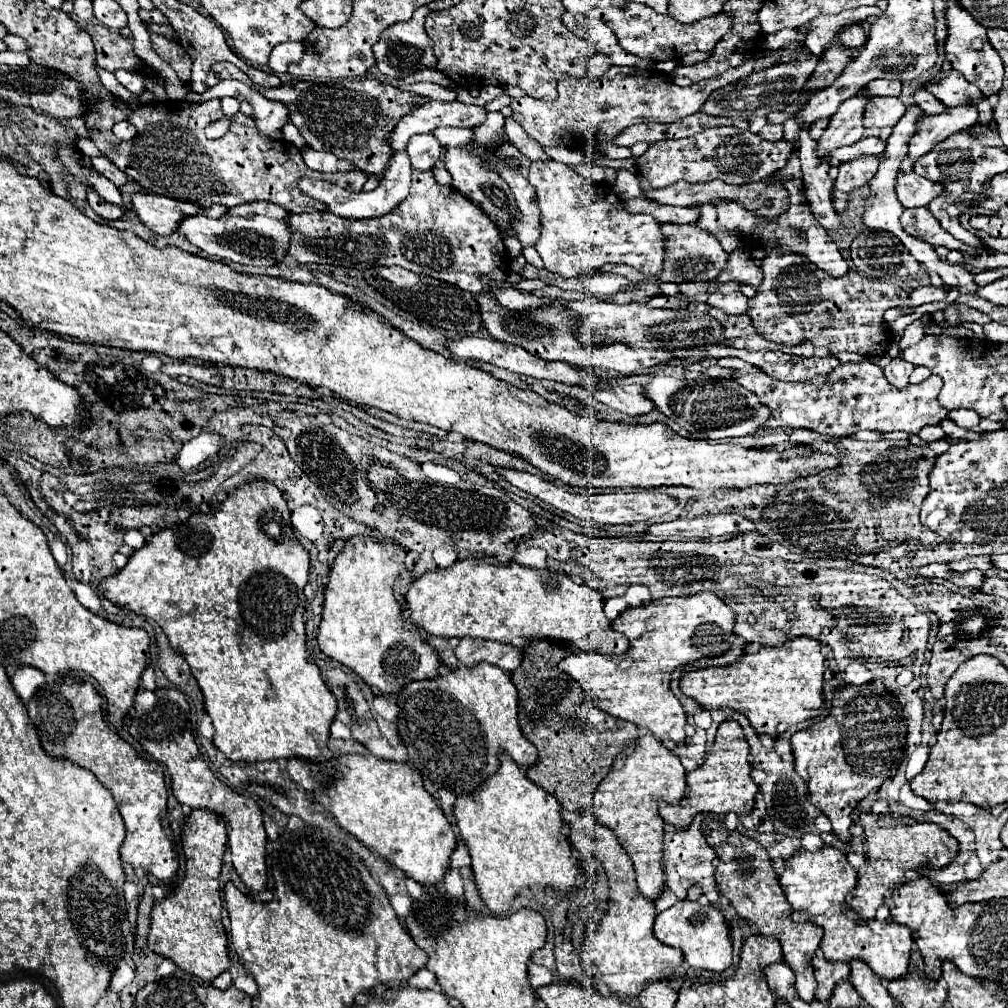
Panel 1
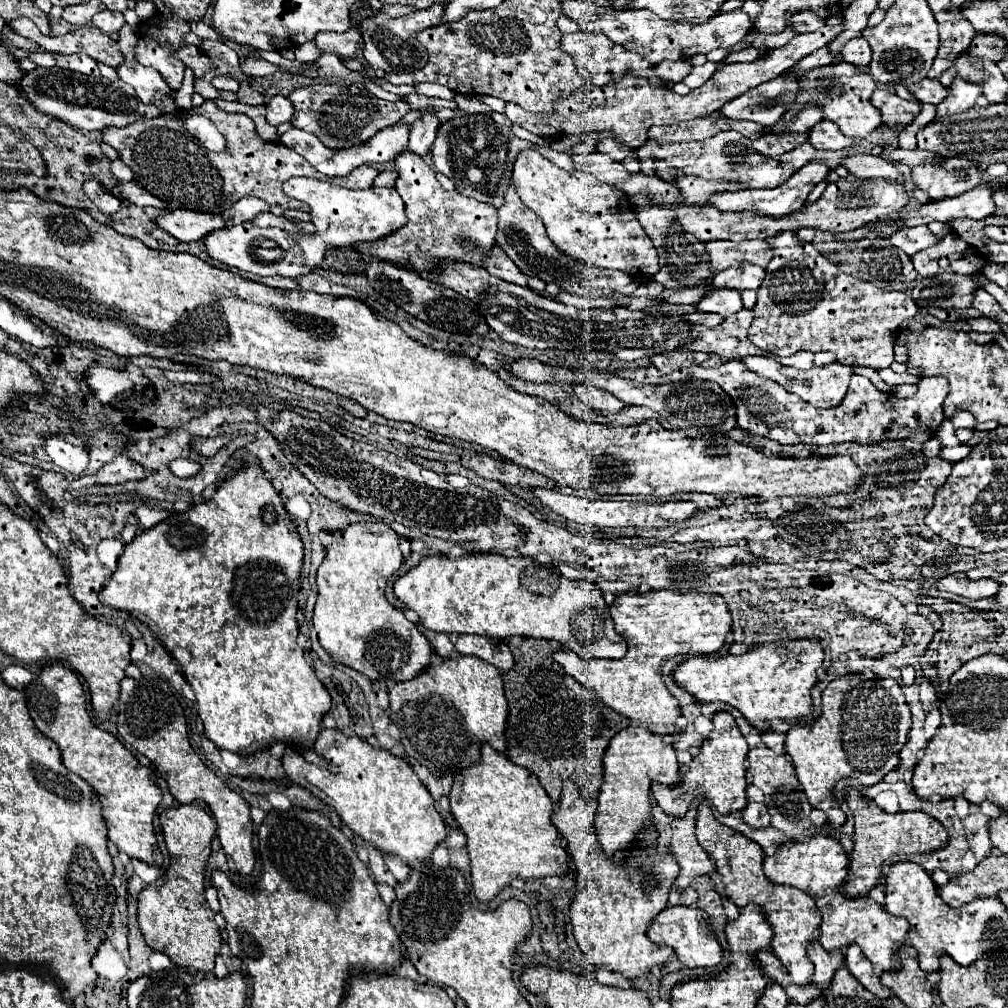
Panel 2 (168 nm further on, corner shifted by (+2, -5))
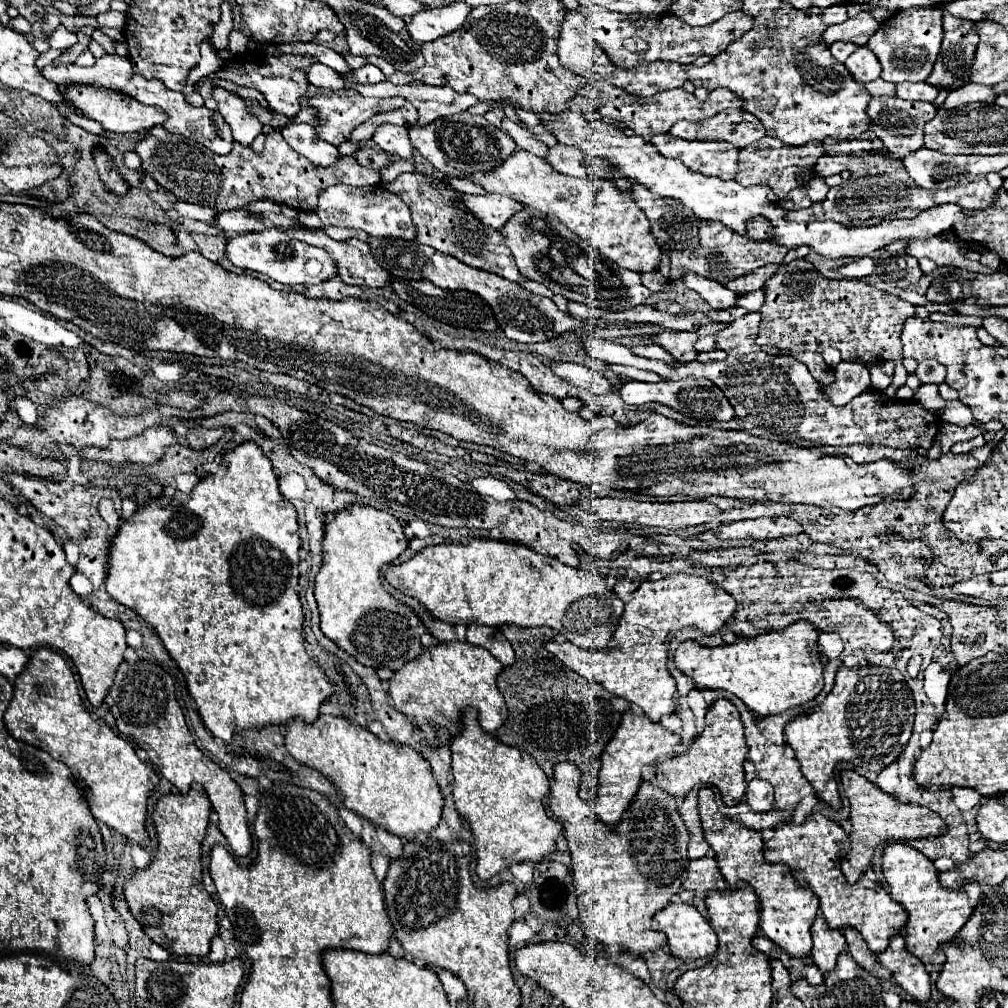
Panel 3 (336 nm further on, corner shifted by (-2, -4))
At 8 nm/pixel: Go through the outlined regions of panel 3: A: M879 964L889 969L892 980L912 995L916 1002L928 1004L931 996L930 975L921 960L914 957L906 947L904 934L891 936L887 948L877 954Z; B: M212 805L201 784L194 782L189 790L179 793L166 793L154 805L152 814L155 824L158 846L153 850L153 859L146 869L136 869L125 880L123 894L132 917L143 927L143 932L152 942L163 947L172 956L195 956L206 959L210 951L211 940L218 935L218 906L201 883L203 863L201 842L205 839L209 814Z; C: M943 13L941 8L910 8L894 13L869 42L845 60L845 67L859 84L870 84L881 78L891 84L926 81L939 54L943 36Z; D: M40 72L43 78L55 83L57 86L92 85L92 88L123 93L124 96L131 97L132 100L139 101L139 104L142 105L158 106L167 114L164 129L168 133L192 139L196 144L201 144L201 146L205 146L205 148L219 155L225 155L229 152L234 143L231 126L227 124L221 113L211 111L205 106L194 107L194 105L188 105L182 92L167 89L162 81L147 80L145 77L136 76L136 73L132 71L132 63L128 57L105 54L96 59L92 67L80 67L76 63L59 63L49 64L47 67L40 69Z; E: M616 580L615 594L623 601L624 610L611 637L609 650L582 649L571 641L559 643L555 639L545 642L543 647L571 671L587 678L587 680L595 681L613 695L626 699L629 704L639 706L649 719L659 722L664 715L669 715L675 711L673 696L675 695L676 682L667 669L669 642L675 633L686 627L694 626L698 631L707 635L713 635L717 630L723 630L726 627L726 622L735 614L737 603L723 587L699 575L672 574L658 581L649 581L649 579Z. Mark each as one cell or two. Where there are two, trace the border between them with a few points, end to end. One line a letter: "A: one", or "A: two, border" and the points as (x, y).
A: one
B: one
C: two, border (866, 43), (866, 46), (874, 54), (881, 67), (880, 77)
D: one
E: one

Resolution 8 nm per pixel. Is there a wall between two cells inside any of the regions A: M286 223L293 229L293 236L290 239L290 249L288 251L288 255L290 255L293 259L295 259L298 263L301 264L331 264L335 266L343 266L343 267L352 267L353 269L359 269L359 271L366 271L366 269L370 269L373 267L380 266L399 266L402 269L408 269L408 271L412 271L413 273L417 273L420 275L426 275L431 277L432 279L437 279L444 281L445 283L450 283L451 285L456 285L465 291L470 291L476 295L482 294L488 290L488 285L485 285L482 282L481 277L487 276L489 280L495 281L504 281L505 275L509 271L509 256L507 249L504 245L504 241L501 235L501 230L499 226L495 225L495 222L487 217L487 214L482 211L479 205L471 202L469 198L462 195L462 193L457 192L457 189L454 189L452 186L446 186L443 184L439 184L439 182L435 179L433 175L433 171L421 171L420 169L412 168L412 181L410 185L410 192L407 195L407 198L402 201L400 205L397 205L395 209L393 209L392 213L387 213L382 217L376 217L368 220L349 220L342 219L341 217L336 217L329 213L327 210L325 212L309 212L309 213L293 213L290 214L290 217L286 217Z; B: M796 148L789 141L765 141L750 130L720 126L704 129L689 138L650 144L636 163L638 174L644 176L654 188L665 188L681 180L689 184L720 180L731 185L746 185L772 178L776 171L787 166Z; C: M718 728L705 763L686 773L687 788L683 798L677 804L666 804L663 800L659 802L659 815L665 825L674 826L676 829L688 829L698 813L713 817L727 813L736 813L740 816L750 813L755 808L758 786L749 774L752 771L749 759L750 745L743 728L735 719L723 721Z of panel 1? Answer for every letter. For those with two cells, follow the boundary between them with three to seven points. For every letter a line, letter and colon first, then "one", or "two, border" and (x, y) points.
A: one
B: one
C: one

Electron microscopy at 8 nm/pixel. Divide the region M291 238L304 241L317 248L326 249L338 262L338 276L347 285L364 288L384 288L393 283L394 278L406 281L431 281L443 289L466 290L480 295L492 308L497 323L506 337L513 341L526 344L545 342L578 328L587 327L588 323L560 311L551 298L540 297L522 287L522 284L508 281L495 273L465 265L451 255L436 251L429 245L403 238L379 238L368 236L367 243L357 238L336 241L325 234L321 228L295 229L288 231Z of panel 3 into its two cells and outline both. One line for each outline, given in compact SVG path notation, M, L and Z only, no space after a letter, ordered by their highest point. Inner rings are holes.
M321 228L313 229L295 229L288 231L291 238L304 241L317 248L326 249L330 255L338 262L338 276L343 279L347 285L364 287L364 288L384 288L393 283L393 278L385 269L380 267L378 260L374 258L369 250L367 243L360 241L357 238L347 239L346 241L336 241L325 234Z
M368 236L367 245L371 254L378 260L380 267L385 269L392 278L406 281L431 281L443 289L466 290L480 295L492 308L497 323L503 329L506 337L513 341L526 344L545 342L578 328L587 327L588 323L560 311L551 298L540 297L522 287L522 284L508 281L495 273L465 265L451 255L436 251L429 245L423 245L414 240L403 238L379 238Z

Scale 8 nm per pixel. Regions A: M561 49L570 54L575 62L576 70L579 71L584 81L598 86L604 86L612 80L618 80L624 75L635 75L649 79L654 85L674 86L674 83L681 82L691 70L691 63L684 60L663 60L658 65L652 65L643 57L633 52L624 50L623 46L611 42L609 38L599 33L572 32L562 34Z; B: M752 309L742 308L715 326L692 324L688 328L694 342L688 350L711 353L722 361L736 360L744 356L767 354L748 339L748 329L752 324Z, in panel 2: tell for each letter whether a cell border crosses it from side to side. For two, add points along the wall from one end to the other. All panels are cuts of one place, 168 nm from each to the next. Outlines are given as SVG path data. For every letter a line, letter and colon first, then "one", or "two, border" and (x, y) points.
A: two, border (654, 65), (653, 71), (659, 77), (673, 83)
B: one

